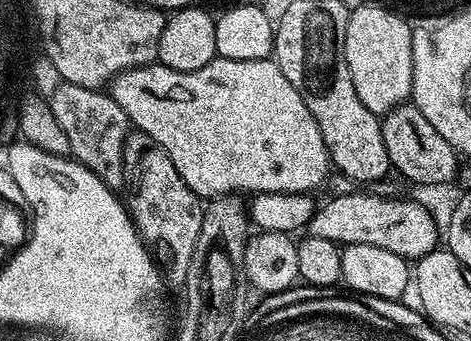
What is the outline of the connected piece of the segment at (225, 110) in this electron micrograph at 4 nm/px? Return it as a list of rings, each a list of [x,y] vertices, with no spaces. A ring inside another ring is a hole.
[[[217,56],[194,72],[178,72],[159,64],[139,66],[116,75],[110,93],[129,123],[163,148],[170,164],[178,168],[178,176],[201,200],[225,194],[311,195],[328,178],[330,159],[322,132],[318,132],[318,120],[310,116],[306,100],[298,96],[298,88],[282,76],[282,68],[271,57],[230,60]]]

